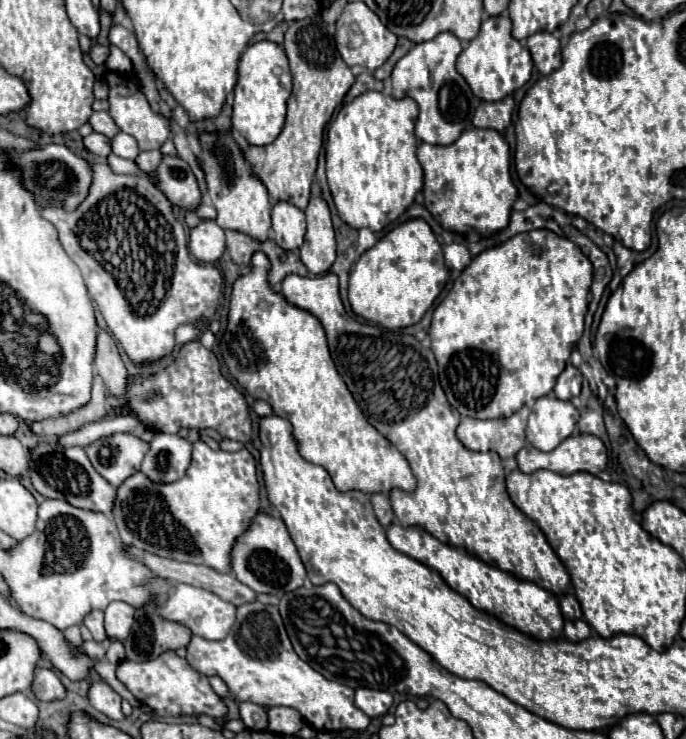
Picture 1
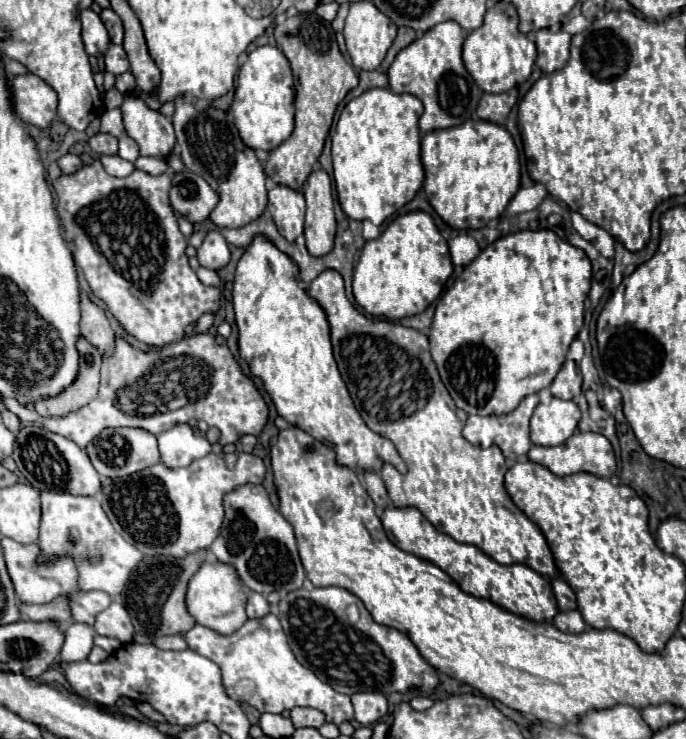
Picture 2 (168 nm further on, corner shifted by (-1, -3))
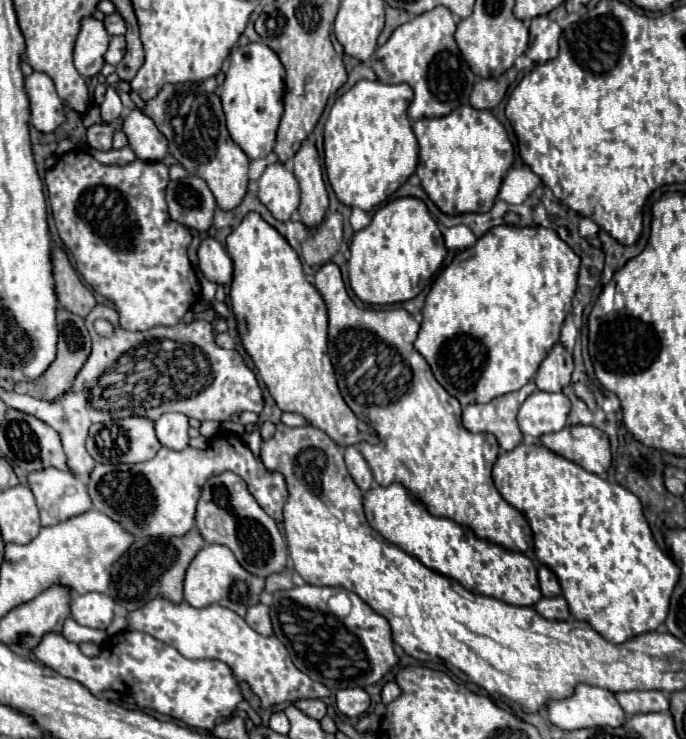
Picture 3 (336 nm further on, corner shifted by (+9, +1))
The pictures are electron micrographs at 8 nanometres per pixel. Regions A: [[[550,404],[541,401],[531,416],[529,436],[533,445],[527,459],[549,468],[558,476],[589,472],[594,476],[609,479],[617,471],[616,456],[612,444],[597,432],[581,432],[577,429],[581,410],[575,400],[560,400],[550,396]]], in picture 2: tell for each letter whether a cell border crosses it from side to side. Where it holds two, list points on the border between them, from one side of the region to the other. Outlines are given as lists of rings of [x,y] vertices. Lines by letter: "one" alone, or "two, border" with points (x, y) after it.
A: two, border (577, 430), (565, 441), (557, 445), (533, 445)

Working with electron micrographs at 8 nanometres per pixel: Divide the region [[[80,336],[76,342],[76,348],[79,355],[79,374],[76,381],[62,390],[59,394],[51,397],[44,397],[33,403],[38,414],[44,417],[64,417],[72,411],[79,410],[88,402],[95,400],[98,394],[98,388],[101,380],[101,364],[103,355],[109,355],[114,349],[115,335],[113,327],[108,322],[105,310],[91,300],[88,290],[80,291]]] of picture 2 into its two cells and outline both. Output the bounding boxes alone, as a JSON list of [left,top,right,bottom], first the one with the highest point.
[[80,290,115,355],[33,335,103,417]]

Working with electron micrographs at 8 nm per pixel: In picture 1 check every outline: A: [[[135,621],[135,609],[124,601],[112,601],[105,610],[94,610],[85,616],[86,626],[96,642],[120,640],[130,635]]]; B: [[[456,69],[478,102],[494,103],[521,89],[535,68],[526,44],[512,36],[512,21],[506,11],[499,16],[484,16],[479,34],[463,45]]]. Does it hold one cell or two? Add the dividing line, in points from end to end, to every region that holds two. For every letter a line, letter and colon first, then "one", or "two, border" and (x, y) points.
A: two, border (104, 610), (103, 627), (108, 639)
B: one

